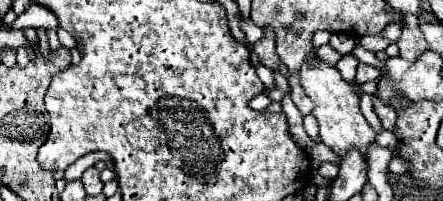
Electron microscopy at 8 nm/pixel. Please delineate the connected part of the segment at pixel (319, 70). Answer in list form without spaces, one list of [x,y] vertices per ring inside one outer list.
[[[316,58],[314,64],[310,64],[310,62],[302,64],[300,86],[314,102],[312,116],[318,120],[322,142],[330,150],[334,150],[338,156],[346,156],[346,152],[352,146],[358,146],[366,154],[370,142],[374,142],[376,132],[372,130],[372,126],[366,122],[366,118],[360,112],[360,96],[356,94],[354,86],[350,82],[346,82],[334,66],[322,62],[320,58]]]

